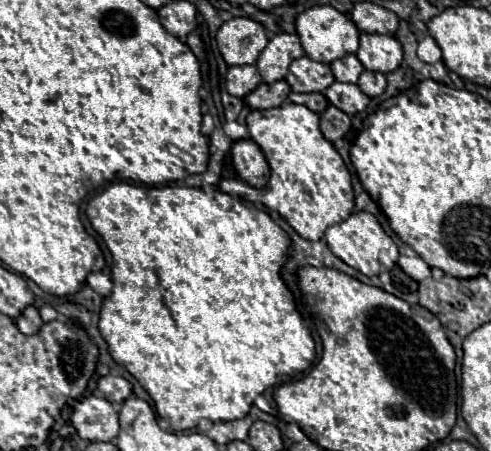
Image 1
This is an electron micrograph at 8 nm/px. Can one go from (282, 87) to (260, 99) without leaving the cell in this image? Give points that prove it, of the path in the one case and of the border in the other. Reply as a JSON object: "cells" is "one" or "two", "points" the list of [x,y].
{"cells":"one","points":[[271,96]]}

